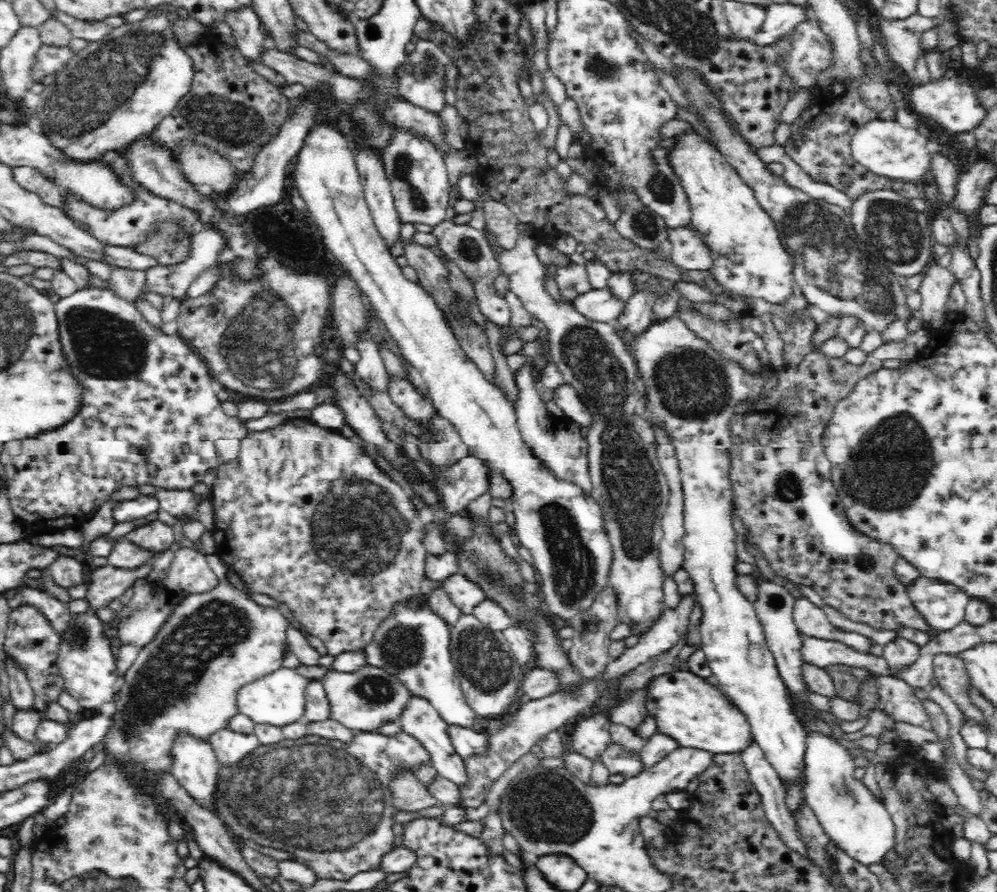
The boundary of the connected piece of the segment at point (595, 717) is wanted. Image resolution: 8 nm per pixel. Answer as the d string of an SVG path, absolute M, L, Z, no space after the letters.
M598 711L582 721L573 722L569 732L572 737L570 750L590 758L592 762L600 760L602 752L613 742L609 731L611 723Z

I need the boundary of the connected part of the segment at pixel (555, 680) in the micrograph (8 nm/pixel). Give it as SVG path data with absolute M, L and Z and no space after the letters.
M536 666L524 674L521 683L521 694L524 699L536 700L556 692L561 685L560 674Z

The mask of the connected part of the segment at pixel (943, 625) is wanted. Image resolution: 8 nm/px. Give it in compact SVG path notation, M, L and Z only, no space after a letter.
M920 576L907 587L907 593L934 630L947 631L965 621L965 608L971 598L956 585Z

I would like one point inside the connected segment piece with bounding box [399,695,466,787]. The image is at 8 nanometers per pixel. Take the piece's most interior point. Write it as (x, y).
(420, 719)

